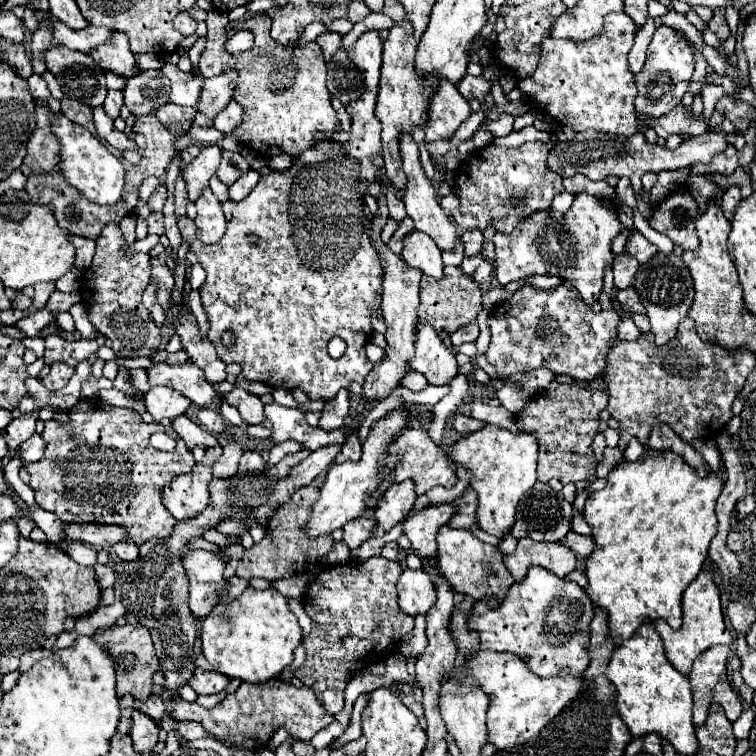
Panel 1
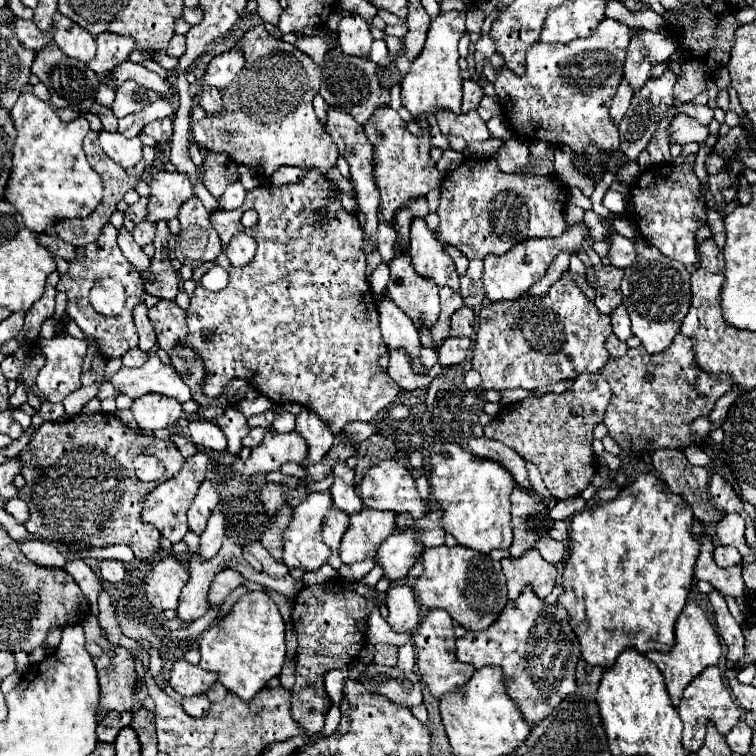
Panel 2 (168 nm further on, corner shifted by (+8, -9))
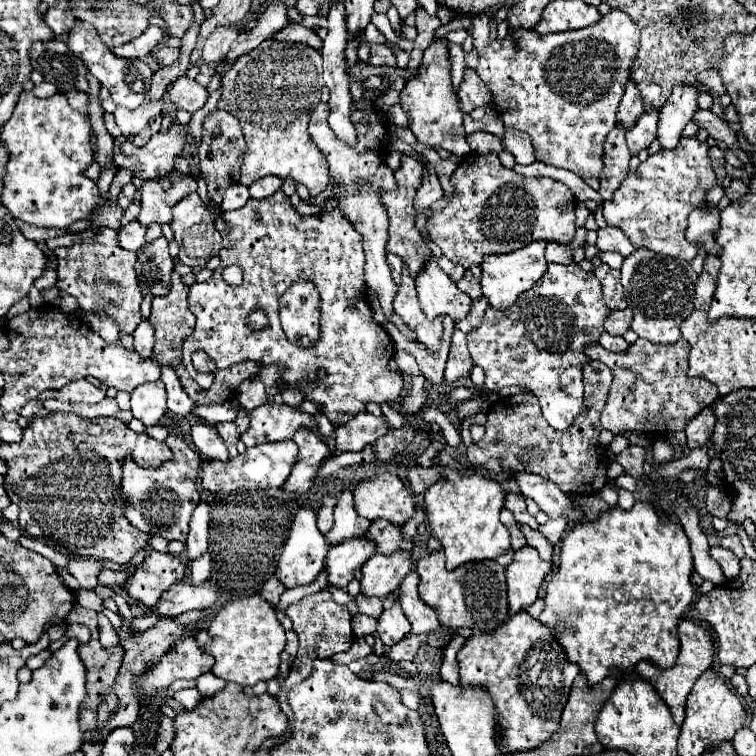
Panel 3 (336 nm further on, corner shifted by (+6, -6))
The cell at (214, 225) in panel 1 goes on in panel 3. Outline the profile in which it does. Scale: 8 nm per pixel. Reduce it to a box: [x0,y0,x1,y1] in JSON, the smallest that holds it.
[171,193,221,267]

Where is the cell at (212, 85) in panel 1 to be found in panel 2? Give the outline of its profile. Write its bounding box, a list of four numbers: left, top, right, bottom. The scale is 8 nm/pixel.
[201,48,245,90]

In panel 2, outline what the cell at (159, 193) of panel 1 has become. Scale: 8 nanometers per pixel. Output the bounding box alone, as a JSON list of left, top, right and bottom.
[124,197,149,232]

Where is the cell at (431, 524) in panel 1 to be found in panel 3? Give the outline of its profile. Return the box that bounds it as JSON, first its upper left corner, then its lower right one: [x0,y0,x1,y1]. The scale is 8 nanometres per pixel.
[361,551,413,597]

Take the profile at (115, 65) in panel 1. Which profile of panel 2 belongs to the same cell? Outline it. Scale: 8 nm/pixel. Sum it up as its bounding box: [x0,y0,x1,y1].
[107,60,173,96]

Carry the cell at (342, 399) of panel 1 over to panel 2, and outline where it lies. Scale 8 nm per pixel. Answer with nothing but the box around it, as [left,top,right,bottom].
[295,408,335,464]

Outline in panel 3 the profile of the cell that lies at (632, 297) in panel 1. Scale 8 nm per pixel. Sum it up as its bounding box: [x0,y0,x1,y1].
[605,309,633,335]

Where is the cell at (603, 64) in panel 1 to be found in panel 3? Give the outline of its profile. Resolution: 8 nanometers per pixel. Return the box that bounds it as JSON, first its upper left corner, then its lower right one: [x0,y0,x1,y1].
[473,11,639,177]

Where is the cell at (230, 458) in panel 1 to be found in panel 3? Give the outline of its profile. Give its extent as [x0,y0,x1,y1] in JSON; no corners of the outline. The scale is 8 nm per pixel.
[185,503,209,561]

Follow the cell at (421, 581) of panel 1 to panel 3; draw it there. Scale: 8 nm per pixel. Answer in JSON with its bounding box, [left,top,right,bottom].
[377,601,411,645]

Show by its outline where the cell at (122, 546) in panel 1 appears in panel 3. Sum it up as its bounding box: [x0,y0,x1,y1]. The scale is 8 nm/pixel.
[67,559,101,590]

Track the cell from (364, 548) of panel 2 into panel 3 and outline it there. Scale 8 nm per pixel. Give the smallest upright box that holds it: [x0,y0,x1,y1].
[327,537,375,587]

